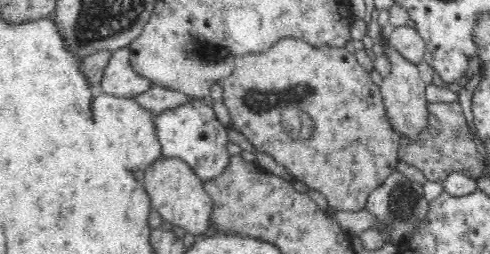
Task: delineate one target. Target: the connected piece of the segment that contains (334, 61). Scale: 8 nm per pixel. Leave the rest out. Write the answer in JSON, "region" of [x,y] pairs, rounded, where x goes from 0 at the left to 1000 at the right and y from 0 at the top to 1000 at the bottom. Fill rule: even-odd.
{"region":[[[606,150],[569,157],[537,209],[484,220],[478,272],[453,327],[457,402],[469,449],[469,480],[492,520],[527,598],[553,610],[565,661],[590,693],[590,709],[620,717],[633,744],[655,756],[671,811],[684,827],[731,831],[743,819],[747,772],[778,732],[814,638],[812,575],[818,535],[794,500],[776,339],[757,319],[757,283],[745,280],[724,217],[704,185],[647,189]],[[598,362],[614,409],[631,409],[631,449],[643,472],[643,516],[629,547],[596,547],[569,488],[569,441],[557,433],[569,378]]]}

